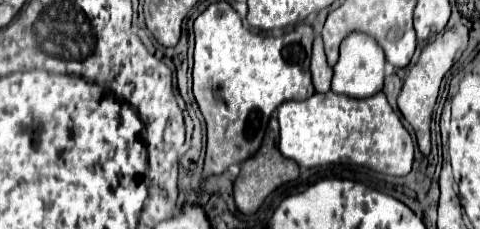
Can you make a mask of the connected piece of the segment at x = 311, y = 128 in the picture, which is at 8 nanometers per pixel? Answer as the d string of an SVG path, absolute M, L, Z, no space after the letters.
M333 91L314 93L305 101L285 101L276 112L280 128L279 150L285 157L297 161L301 168L329 165L329 163L353 163L395 177L403 177L412 169L414 139L403 127L401 119L391 109L383 93L377 93L367 99L351 99L347 95L335 95Z

